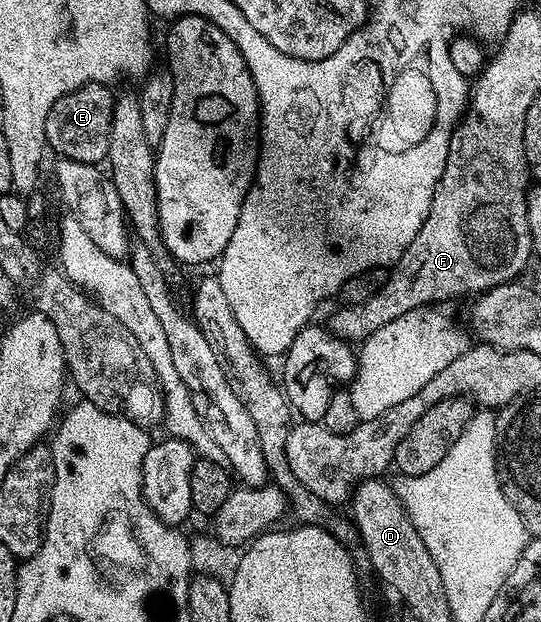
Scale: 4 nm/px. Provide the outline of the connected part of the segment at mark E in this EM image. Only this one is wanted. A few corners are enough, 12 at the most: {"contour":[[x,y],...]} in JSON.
{"contour":[[90,81],[45,119],[59,157],[90,165],[109,147],[115,100]]}

